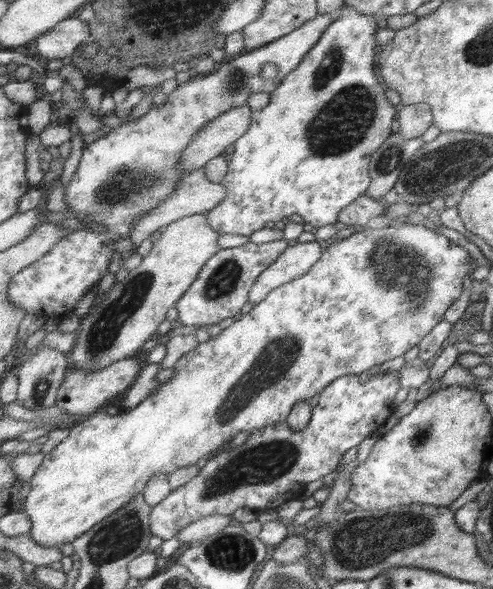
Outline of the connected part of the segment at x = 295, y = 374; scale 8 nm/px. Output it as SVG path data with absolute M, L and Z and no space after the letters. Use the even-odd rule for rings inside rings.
M389 224L384 228L372 229L365 227L365 230L354 233L342 240L333 240L327 243L323 256L319 262L307 273L300 276L300 279L291 280L290 283L279 287L259 304L251 306L244 313L244 316L236 318L233 324L223 330L216 337L211 337L209 341L199 344L194 350L187 352L173 366L175 374L167 382L162 384L160 390L144 400L139 407L132 410L122 410L120 413L111 416L110 414L94 413L92 416L83 417L77 425L70 428L70 433L50 452L44 455L42 464L31 473L31 489L26 494L24 502L24 513L32 520L33 526L29 535L40 544L46 547L64 546L82 536L84 532L90 531L95 524L103 521L113 512L127 506L137 494L141 494L149 483L149 480L157 474L170 474L179 468L197 464L201 458L210 458L219 451L229 446L230 441L238 432L255 432L266 428L269 424L286 421L291 414L292 408L302 403L310 401L314 396L320 395L324 388L333 380L346 375L364 376L368 374L368 369L372 366L381 365L398 356L403 356L410 348L418 345L436 324L442 322L445 312L460 297L463 292L463 280L466 275L471 275L476 268L475 262L469 252L462 246L454 243L446 236L417 224Z

